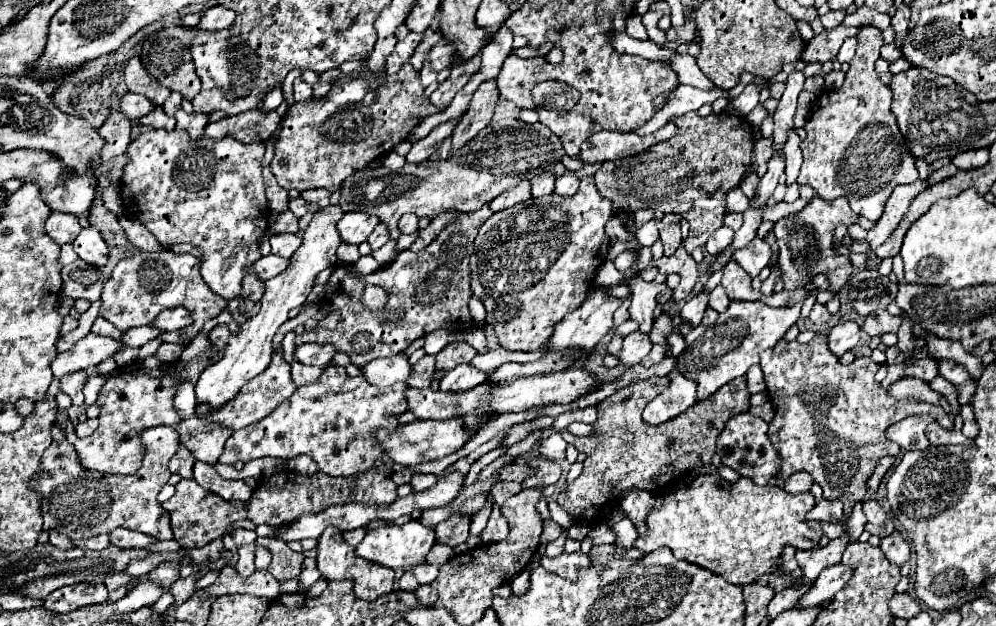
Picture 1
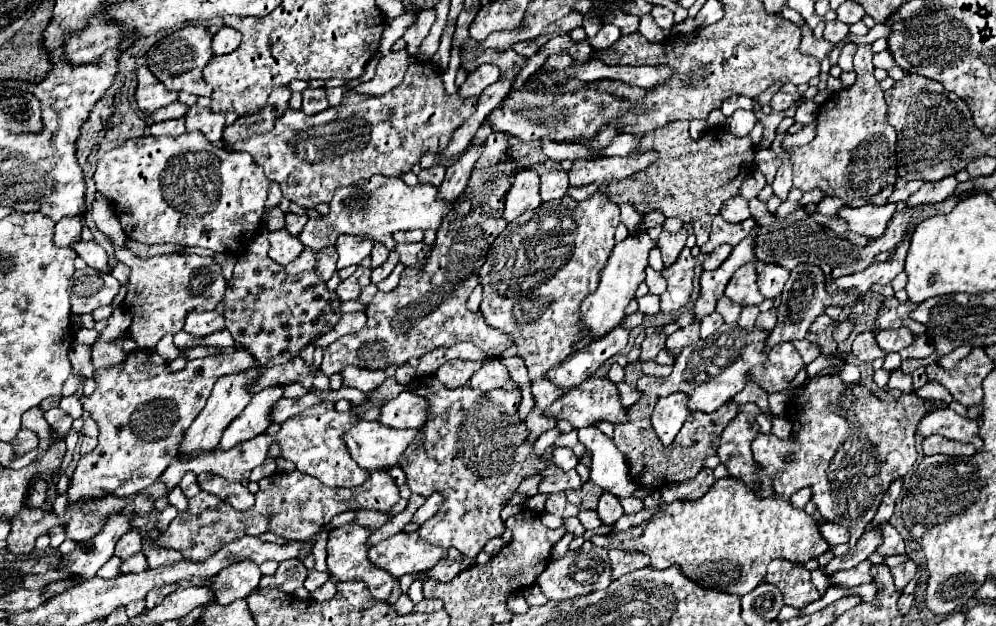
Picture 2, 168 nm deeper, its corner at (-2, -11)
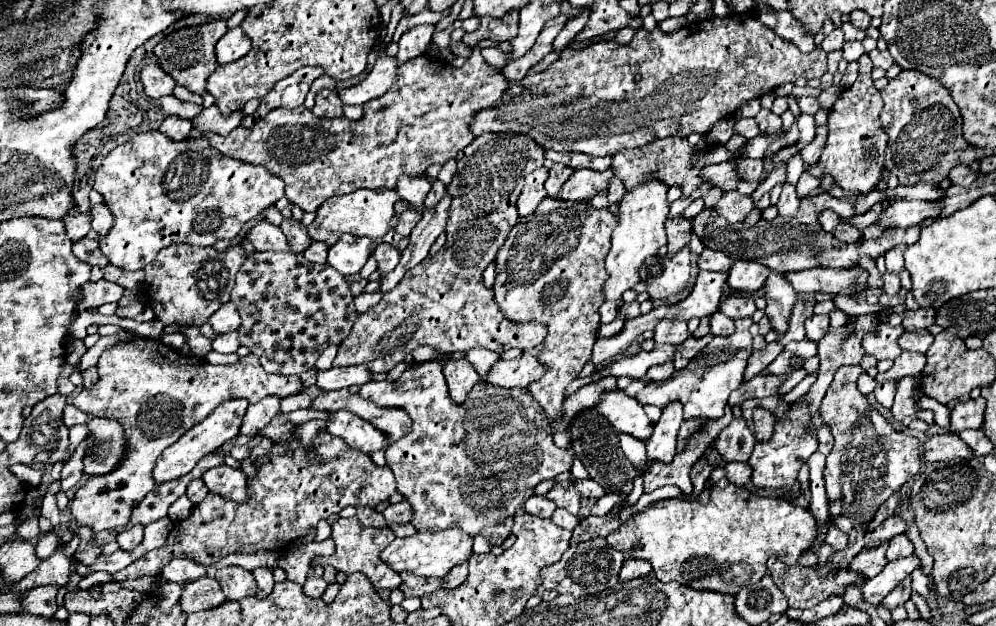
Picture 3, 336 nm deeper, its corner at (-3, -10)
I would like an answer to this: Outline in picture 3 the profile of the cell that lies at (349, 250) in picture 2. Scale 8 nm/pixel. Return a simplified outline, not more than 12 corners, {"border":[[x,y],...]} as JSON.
{"border":[[343,235],[329,247],[327,263],[355,275],[371,257],[371,241]]}

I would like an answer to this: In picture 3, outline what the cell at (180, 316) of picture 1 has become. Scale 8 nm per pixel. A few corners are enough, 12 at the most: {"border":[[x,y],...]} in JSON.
{"border":[[225,303],[209,317],[215,333],[231,333],[239,327],[239,313]]}

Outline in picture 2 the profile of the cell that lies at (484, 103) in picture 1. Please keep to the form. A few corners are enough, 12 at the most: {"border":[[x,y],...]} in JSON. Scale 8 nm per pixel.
{"border":[[470,146],[446,170],[438,190],[444,200],[456,200],[466,188],[472,166],[482,154]]}

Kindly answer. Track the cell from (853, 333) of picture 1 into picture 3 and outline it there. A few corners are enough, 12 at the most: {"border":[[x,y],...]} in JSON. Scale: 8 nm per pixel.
{"border":[[879,323],[863,335],[863,349],[877,361],[897,359],[903,327]]}

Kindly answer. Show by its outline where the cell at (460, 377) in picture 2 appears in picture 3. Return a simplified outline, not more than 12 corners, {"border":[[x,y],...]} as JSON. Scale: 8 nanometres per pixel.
{"border":[[467,359],[447,361],[443,375],[449,395],[463,403],[481,381]]}

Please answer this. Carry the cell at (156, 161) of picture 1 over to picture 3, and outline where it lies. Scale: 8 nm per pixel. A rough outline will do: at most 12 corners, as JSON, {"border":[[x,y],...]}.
{"border":[[207,137],[117,145],[93,187],[99,247],[143,269],[231,241],[285,195]]}

